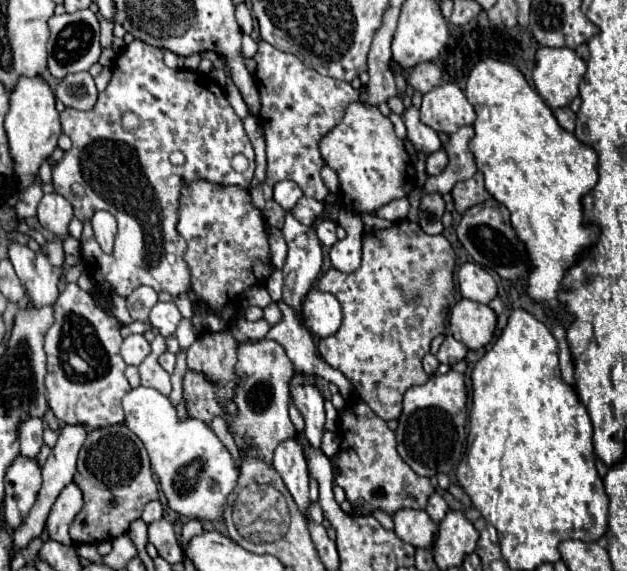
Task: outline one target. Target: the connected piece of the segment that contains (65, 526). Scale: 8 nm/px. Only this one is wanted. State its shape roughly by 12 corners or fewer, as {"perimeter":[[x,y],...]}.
{"perimeter":[[71,482],[53,504],[45,528],[51,540],[73,544],[67,530],[83,506]]}

